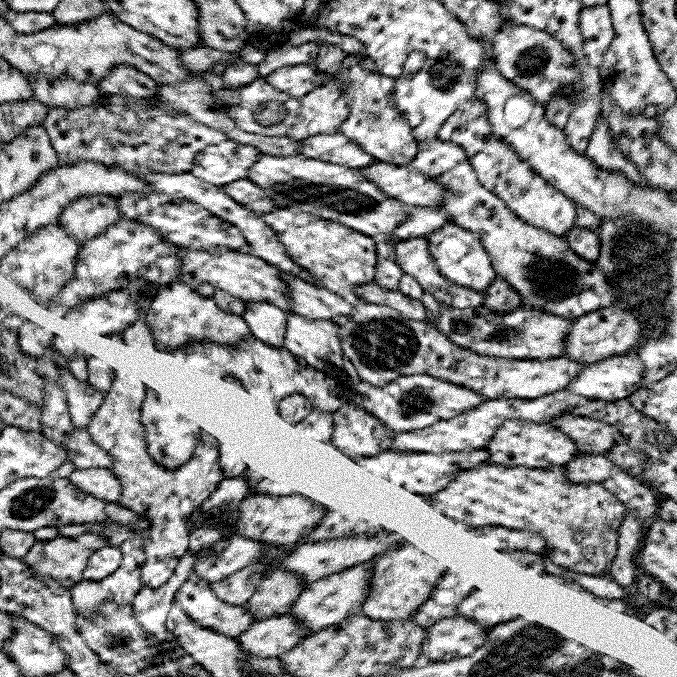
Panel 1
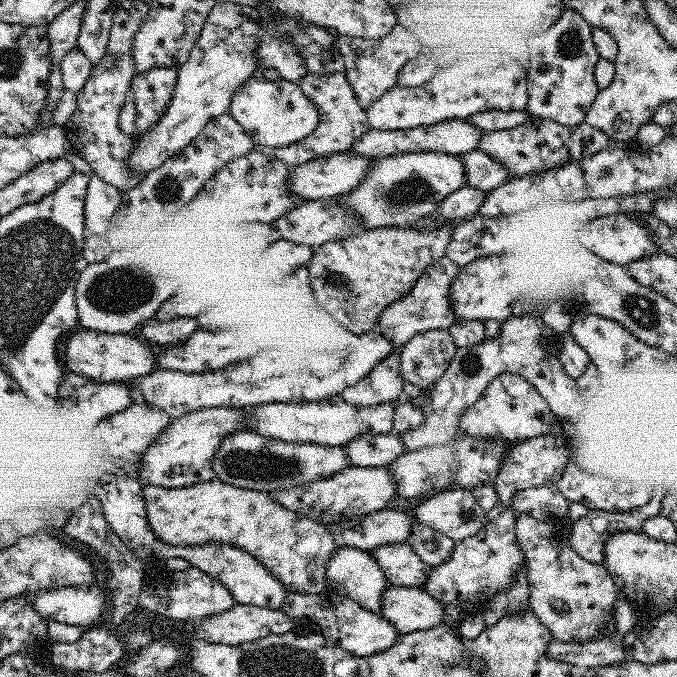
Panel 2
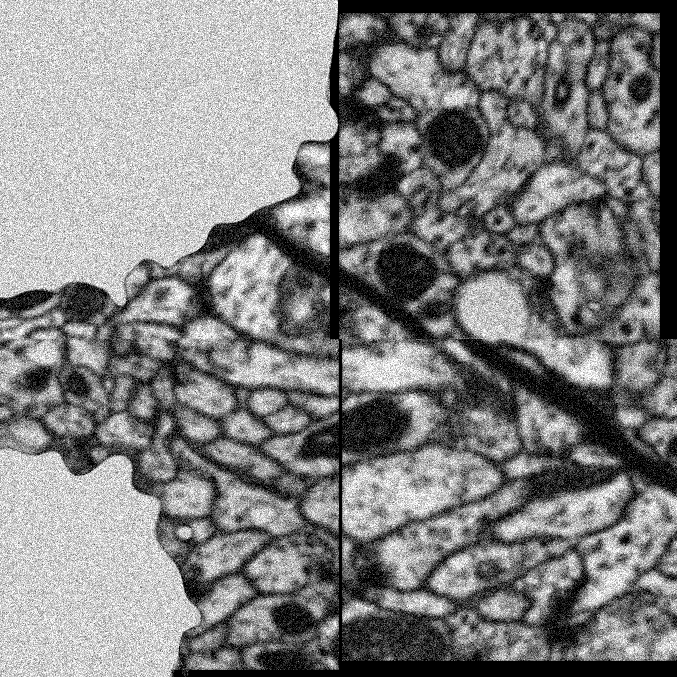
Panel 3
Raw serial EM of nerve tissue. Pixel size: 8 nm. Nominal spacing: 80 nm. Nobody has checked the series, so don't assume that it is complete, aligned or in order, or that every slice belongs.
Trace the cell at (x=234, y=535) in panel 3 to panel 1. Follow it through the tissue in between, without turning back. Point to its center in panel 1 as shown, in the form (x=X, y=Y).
(x=277, y=593)

